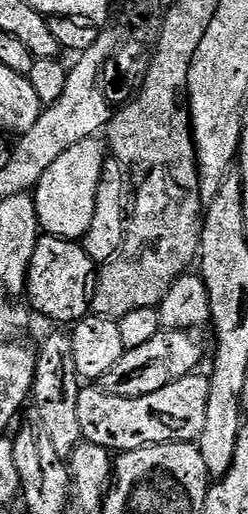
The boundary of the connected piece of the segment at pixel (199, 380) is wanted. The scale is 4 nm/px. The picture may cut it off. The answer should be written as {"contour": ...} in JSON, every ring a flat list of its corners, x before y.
{"contour":[[202,373,189,375,180,381,172,381,172,385,164,385,164,389,156,389,156,393,148,393,148,397,116,397,103,391,101,386,86,385,79,390,76,401,80,433,85,442,102,447,111,453,121,453,161,443,189,443,197,440,204,429,209,396,210,380]]}

